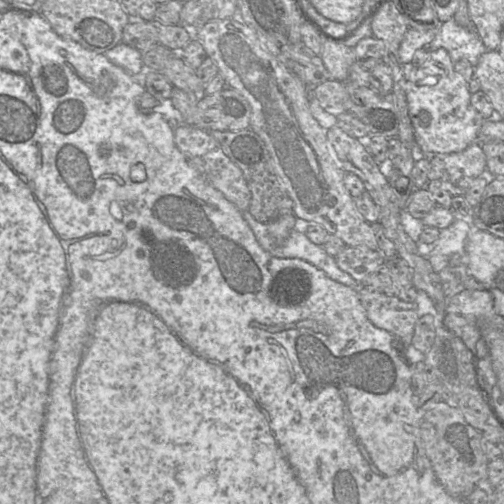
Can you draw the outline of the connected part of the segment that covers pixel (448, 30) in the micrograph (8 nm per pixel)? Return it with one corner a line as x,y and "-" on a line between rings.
453,19
443,22
434,39
421,48
444,48
453,62
467,60
473,67
488,51
475,30
467,30

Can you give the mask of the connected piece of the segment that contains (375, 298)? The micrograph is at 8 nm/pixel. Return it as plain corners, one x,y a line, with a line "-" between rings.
362,286
358,288
358,294
370,322
377,328
399,337
407,351
420,318
415,302
407,303

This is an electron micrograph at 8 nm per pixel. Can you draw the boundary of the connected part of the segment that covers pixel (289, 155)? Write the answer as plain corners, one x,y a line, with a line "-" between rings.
231,18
206,22
196,29
196,40
203,46
207,57
218,67
218,74
223,77
227,87
238,91
249,102
250,129
264,141
273,168
293,201
293,214
296,218
308,224
323,226
330,234
342,239
346,246
378,250
377,238
371,224
358,211
355,199
344,185
347,172
335,157
333,146
327,138
328,129
322,127
310,111
310,88
272,55
256,32
244,22

